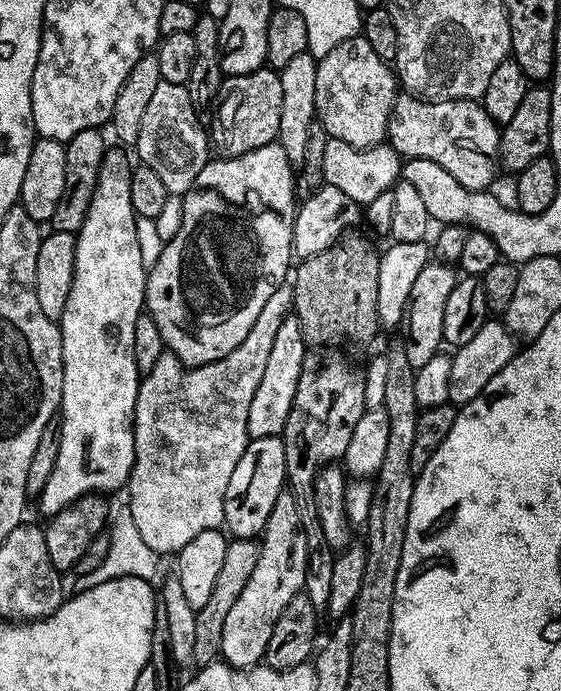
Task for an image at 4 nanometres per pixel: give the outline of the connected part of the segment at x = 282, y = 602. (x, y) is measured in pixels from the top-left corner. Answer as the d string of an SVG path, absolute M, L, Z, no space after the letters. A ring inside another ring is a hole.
M287 490L278 494L258 543L260 553L254 574L250 574L250 582L246 582L242 594L238 594L238 602L234 602L222 625L219 659L231 668L254 668L263 661L266 642L270 642L278 614L286 610L290 598L301 595L304 587L309 551L295 494Z

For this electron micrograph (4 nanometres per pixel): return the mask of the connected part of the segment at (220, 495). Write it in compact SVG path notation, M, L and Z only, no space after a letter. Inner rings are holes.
M285 282L270 294L266 306L262 306L262 314L258 314L254 326L250 326L250 334L246 334L244 341L230 350L226 358L218 358L218 362L203 364L200 368L185 368L173 352L165 350L154 368L141 379L135 399L135 462L126 493L142 539L159 555L179 553L194 534L223 525L226 488L250 439L246 421L254 390L258 390L258 382L262 382L262 370L266 370L278 326L282 326L284 317L291 312L292 285Z

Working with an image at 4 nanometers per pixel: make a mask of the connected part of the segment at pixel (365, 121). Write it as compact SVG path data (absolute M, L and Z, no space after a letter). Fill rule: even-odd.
M363 34L346 38L346 42L338 42L338 46L330 50L330 54L319 57L314 78L316 119L333 140L341 140L355 148L372 148L375 144L385 143L388 135L388 118L397 95L397 73L390 67L389 61L378 58L378 54L374 54L374 49L371 48L370 42L366 42Z

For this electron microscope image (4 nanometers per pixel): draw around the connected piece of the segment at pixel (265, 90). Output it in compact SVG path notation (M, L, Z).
M262 67L250 74L241 76L229 76L223 81L222 95L215 105L212 116L212 128L210 124L210 144L216 148L221 157L241 156L250 154L250 150L258 150L258 146L266 146L273 143L278 137L278 121L282 118L282 82L277 69Z

